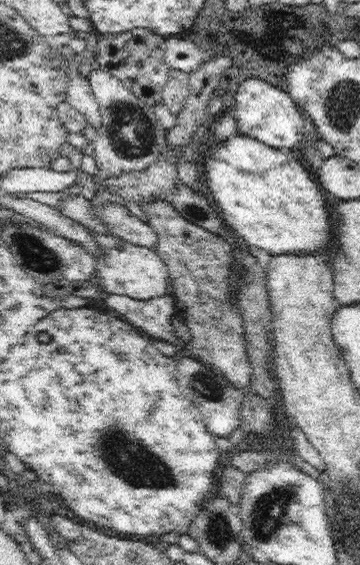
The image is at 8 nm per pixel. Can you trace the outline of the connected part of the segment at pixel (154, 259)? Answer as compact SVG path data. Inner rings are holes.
M88 228L87 231L95 237L97 245L101 247L101 256L97 256L95 262L96 273L94 276L98 276L105 292L124 294L137 300L167 295L170 282L169 269L167 269L165 261L157 255L157 252L127 242L113 234L97 234Z

